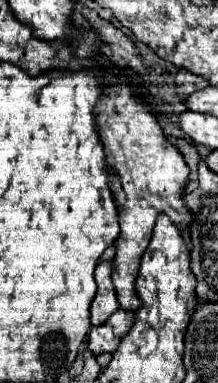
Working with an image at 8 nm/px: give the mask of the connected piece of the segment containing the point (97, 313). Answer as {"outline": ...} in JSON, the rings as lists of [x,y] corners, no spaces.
{"outline":[[[113,260],[99,262],[95,268],[95,280],[97,280],[97,296],[91,302],[91,324],[103,324],[117,308],[117,292],[111,280],[113,272]]]}

